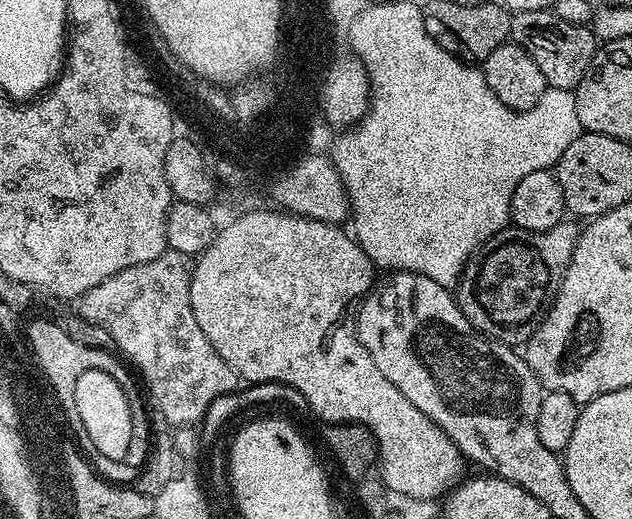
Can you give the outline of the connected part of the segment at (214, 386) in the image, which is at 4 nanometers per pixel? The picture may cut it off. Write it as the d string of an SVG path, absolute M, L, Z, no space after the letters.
M168 248L148 264L136 264L108 276L108 280L88 288L76 302L83 320L99 326L142 373L141 381L152 406L161 406L166 418L178 422L180 410L184 416L204 417L217 397L231 394L240 386L238 375L212 348L204 328L196 324L190 299L193 271L191 255Z

